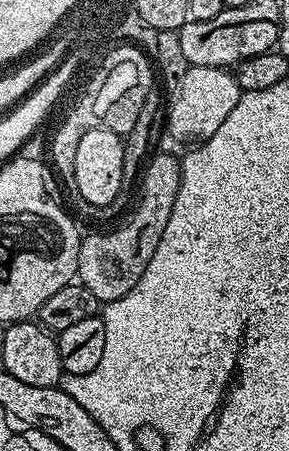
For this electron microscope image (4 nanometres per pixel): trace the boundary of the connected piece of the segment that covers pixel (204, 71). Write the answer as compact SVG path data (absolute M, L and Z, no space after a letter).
M188 66L179 87L172 90L173 97L167 115L167 127L170 135L179 141L197 143L209 139L223 125L228 114L243 94L236 76L226 68L213 66Z

